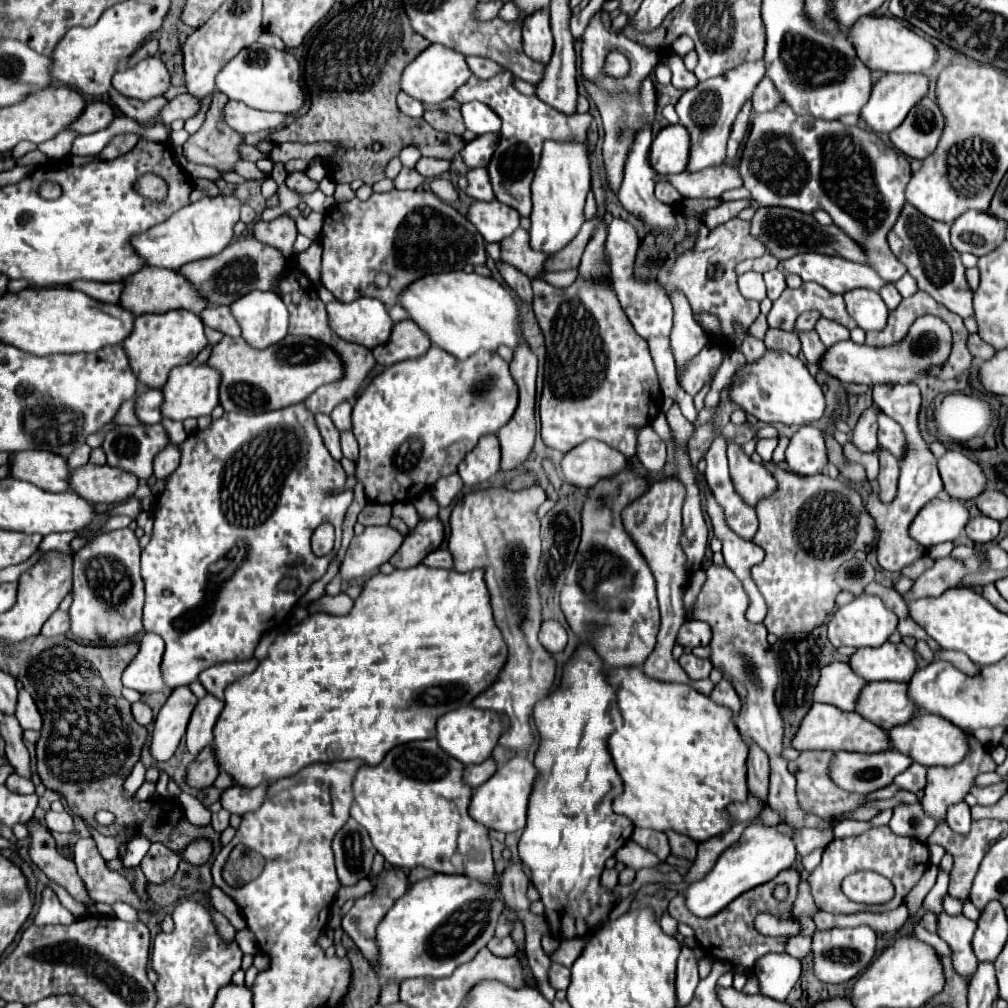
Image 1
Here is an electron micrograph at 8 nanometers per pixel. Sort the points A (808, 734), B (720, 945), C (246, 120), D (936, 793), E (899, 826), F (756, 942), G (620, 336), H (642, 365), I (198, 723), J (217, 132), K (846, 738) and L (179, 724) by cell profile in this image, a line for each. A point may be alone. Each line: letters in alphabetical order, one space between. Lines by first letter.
A K
B F
C
D
E
G H
I
J
L

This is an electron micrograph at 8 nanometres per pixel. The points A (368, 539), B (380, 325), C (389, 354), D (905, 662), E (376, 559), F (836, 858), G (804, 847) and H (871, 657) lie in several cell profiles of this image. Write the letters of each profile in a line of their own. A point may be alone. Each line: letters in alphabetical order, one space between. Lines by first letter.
A E
B
C
D H
F
G

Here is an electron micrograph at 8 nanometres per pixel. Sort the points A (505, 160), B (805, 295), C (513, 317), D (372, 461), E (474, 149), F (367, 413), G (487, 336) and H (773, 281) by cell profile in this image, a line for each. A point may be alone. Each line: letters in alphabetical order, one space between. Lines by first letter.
A
B
C G
D F
E
H

